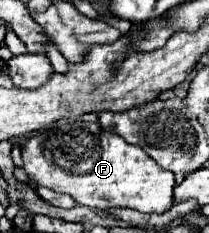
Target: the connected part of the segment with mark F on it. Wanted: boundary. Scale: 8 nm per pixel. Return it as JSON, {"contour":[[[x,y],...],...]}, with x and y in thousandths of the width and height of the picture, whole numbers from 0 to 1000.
{"contour":[[[282,515],[100,618],[110,730],[167,798],[330,833],[368,876],[445,893],[627,893],[770,918],[828,884],[828,738],[770,721],[684,635],[493,558],[474,532]]]}

